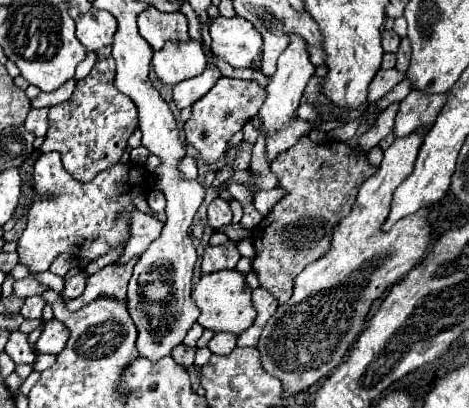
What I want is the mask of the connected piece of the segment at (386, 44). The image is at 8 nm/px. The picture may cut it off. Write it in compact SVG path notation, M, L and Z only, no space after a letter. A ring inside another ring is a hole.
M383 31L383 49L387 53L395 53L399 49L401 37L395 31Z

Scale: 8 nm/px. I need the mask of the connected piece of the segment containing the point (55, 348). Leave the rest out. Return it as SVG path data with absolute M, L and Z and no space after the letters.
M51 319L45 323L35 349L39 353L61 353L63 347L67 345L67 339L69 339L67 327L61 321Z

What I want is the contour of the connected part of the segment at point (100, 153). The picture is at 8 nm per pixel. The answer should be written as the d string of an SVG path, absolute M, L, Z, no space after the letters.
M99 59L91 73L85 79L77 81L73 95L65 103L49 109L49 129L41 151L61 153L63 167L73 179L81 183L87 183L97 173L113 167L125 153L127 139L137 127L137 107L127 95L115 89L113 75L113 59Z

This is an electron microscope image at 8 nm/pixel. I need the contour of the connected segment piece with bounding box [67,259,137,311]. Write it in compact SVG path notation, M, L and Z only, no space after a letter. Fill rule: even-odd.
M131 259L125 265L107 265L99 273L91 275L81 297L67 299L67 309L77 311L83 305L93 303L97 297L109 297L115 301L127 301L127 283L137 259Z

